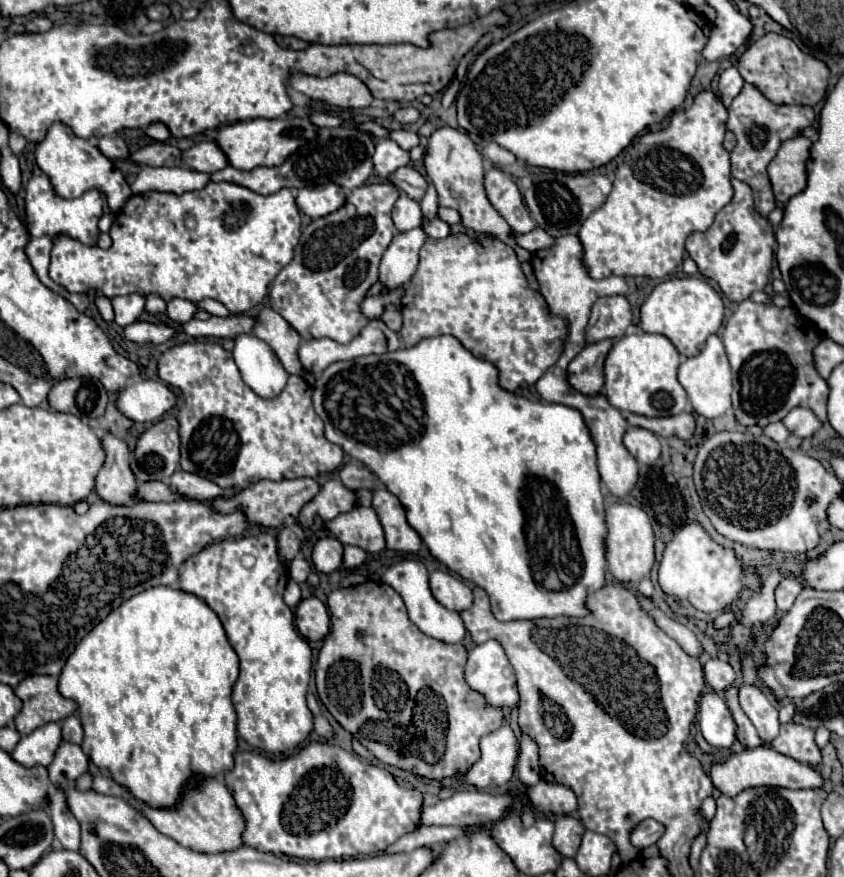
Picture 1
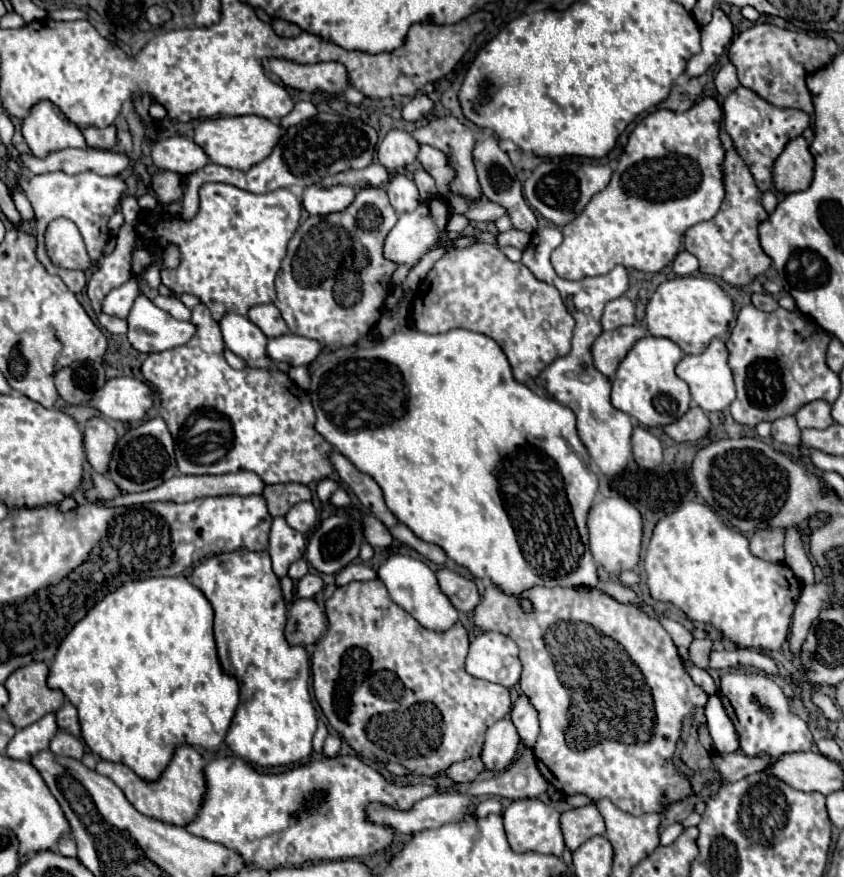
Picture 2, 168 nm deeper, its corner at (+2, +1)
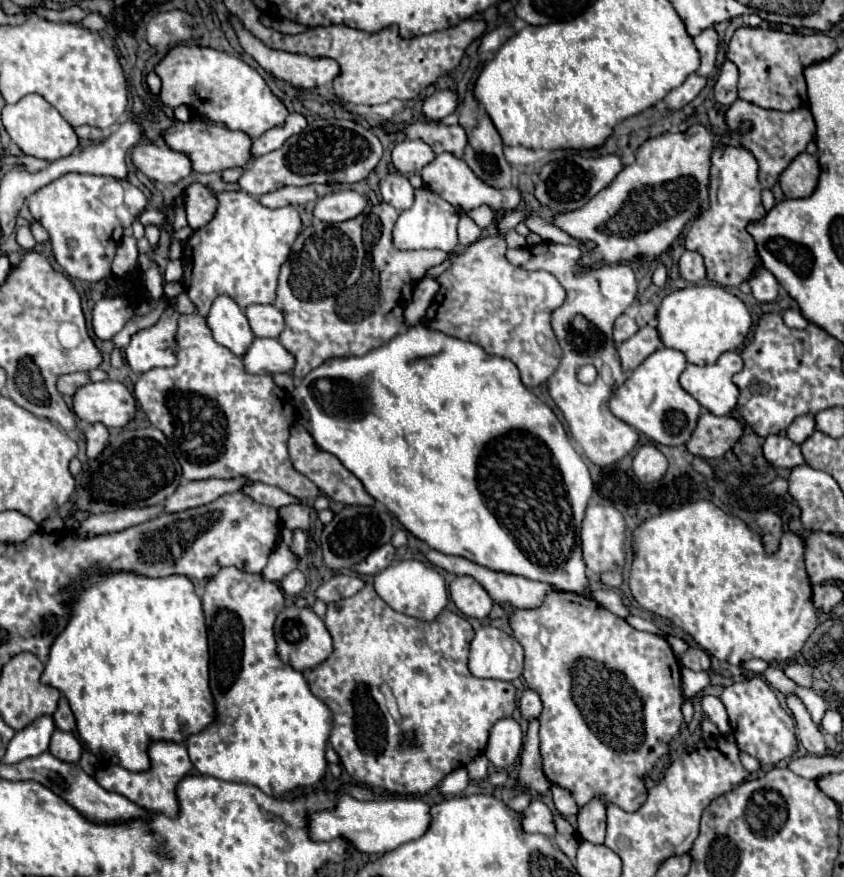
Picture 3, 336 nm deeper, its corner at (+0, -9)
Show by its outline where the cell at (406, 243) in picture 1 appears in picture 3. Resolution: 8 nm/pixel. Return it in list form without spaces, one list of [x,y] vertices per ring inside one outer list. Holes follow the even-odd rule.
[[[422,186],[414,190],[414,204],[400,212],[396,226],[394,226],[394,246],[400,250],[422,250],[422,248],[438,248],[446,254],[454,252],[458,246],[458,234],[456,234],[456,226],[458,226],[458,210],[448,204],[446,200],[442,200],[436,192],[432,192],[430,188]]]

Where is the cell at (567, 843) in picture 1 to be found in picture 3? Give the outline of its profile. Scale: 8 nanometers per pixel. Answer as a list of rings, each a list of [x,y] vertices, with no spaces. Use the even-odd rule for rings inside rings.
[[[592,798],[578,812],[578,834],[582,840],[602,844],[606,834],[606,804],[600,798]]]

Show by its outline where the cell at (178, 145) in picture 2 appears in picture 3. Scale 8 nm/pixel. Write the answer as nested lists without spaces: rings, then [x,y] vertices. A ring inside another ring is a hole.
[[[138,144],[130,152],[132,164],[150,180],[156,182],[178,182],[186,178],[192,168],[188,156],[182,156],[182,152],[168,150],[166,146],[156,144]]]

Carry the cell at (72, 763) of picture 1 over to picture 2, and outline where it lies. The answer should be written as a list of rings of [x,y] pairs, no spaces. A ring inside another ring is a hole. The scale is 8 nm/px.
[[[58,732],[50,742],[50,750],[58,756],[68,756],[68,758],[74,758],[74,760],[80,760],[84,756],[82,740],[74,738],[68,732]]]

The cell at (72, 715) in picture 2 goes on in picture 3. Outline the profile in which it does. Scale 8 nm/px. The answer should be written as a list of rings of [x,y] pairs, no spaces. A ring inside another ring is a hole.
[[[64,696],[60,698],[60,702],[58,702],[58,710],[52,714],[52,718],[54,718],[58,730],[66,730],[66,732],[74,732],[74,730],[76,730],[74,714],[72,714],[70,704],[68,704],[68,700],[66,700]]]

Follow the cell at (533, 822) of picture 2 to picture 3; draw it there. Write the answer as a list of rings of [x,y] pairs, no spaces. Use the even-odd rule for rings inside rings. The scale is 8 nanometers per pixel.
[[[532,800],[532,804],[522,812],[522,826],[526,832],[540,832],[544,836],[556,834],[552,812],[542,800]]]

